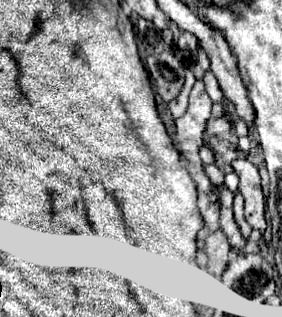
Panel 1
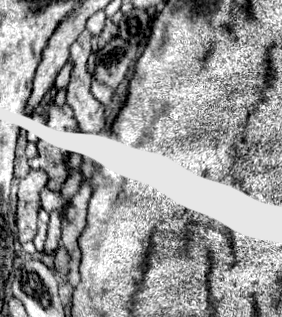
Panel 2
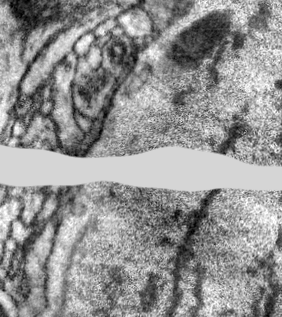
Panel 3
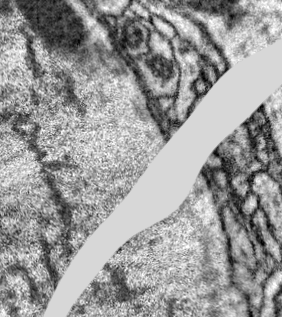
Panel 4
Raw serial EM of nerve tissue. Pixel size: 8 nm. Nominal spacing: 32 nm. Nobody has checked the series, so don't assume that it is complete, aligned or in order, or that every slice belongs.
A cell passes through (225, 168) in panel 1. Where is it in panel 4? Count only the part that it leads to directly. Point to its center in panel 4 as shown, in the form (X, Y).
(236, 149)

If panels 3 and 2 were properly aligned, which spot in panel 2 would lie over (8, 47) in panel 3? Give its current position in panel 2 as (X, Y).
(19, 37)

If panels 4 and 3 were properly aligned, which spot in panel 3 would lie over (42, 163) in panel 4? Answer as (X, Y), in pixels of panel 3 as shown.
(199, 213)

